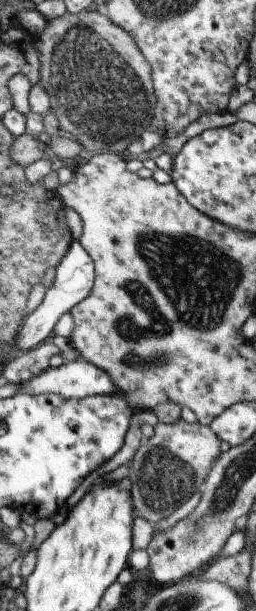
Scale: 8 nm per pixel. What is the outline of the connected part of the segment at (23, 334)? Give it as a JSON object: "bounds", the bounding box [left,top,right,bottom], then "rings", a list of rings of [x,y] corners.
{"bounds":[16,240,94,350],"rings":[[[72,240],[65,256],[54,267],[53,283],[47,287],[39,306],[27,314],[16,336],[17,347],[23,350],[31,350],[39,343],[52,337],[55,323],[69,312],[77,303],[80,303],[91,292],[94,285],[94,268],[91,259],[81,248],[77,240]]]}

